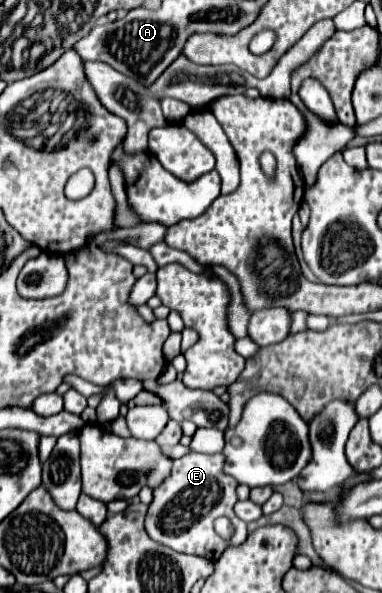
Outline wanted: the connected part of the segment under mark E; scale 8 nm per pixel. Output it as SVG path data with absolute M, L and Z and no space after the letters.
M188 453L174 461L172 475L154 491L154 501L150 503L146 515L146 531L148 535L180 553L204 555L210 561L216 561L228 543L214 531L212 523L216 517L228 517L234 525L232 545L242 545L246 541L246 523L236 519L234 503L236 497L236 479L224 475L224 455L204 455L204 453Z

